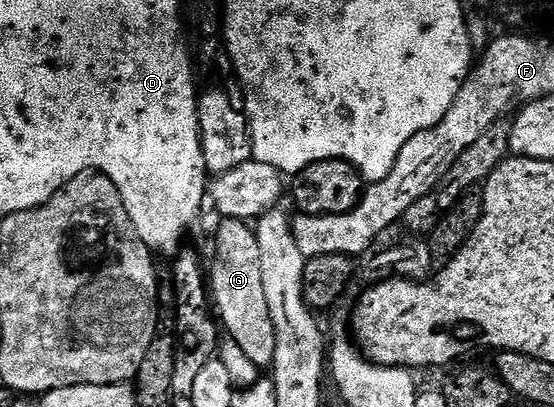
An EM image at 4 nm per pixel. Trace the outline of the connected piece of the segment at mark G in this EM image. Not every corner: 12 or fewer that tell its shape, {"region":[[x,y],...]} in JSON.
{"region":[[249,222],[216,229],[210,297],[248,365],[274,359],[274,323]]}

